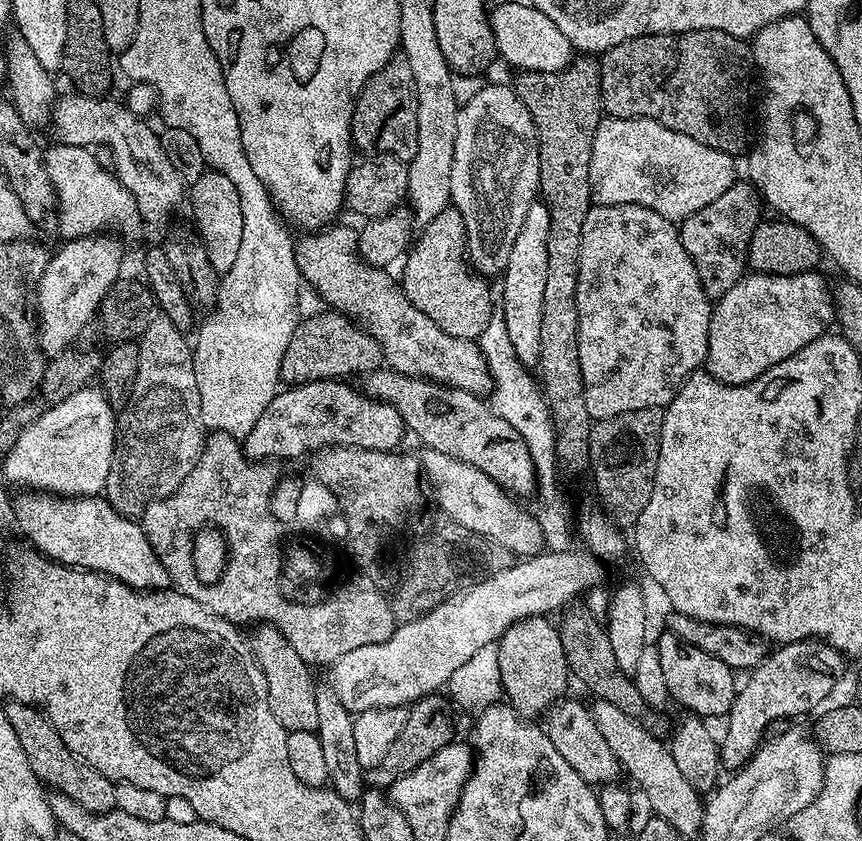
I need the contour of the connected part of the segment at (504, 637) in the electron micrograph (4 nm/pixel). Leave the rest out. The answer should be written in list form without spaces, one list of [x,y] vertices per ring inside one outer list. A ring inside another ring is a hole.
[[[547,615],[522,618],[506,629],[495,643],[503,695],[511,708],[525,718],[543,717],[567,693],[564,691],[570,681],[560,629],[548,620],[551,619]]]

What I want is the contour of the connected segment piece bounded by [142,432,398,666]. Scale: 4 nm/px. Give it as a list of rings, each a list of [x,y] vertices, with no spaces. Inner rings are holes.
[[[212,432],[205,439],[200,460],[194,466],[194,470],[190,470],[186,482],[182,482],[182,486],[178,486],[178,490],[174,494],[165,496],[162,500],[151,500],[144,507],[142,527],[146,538],[150,542],[150,546],[154,550],[154,554],[162,562],[169,581],[174,585],[175,591],[194,598],[194,602],[198,602],[203,608],[209,608],[214,614],[218,614],[224,620],[229,620],[231,624],[237,626],[245,626],[244,624],[248,624],[247,626],[272,624],[286,638],[286,642],[290,642],[290,646],[294,646],[294,650],[298,650],[298,658],[302,658],[310,666],[317,666],[316,664],[331,666],[335,664],[338,658],[342,658],[342,654],[350,654],[350,650],[358,650],[358,646],[374,646],[374,642],[386,642],[386,638],[390,638],[394,634],[398,621],[395,614],[392,613],[389,597],[387,595],[383,596],[383,591],[380,590],[376,592],[356,592],[356,588],[348,588],[348,592],[332,590],[329,591],[329,596],[325,600],[320,600],[317,604],[295,604],[294,601],[287,600],[280,593],[279,580],[282,580],[280,531],[282,531],[282,525],[271,512],[272,492],[275,490],[278,477],[281,475],[280,468],[281,465],[276,462],[253,462],[249,460],[245,456],[241,441],[237,437],[225,432]]]

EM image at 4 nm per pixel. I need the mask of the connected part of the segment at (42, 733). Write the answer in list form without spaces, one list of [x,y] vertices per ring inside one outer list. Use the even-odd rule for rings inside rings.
[[[8,702],[3,707],[6,718],[10,718],[10,726],[14,726],[14,734],[18,734],[18,742],[22,742],[22,750],[26,750],[26,758],[41,784],[69,796],[86,811],[103,813],[116,808],[116,784],[106,778],[106,774],[98,774],[94,766],[79,760],[66,746],[66,742],[62,742],[60,731],[49,722],[41,709],[19,702]]]

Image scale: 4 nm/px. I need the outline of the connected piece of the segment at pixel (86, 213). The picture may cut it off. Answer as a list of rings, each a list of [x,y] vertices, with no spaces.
[[[53,143],[52,149],[44,152],[44,165],[50,174],[50,182],[56,191],[60,232],[65,241],[76,240],[79,236],[95,236],[103,233],[113,224],[121,233],[131,228],[141,227],[142,219],[138,206],[130,190],[125,186],[115,171],[100,165],[95,151],[84,146]]]

